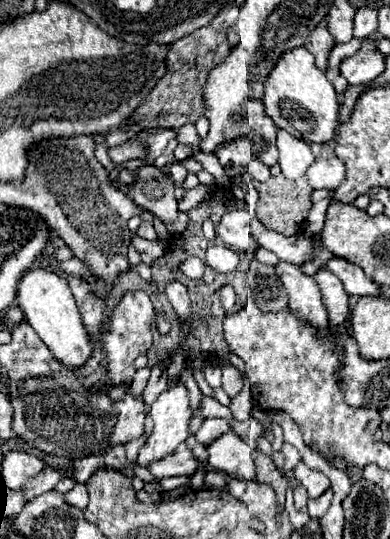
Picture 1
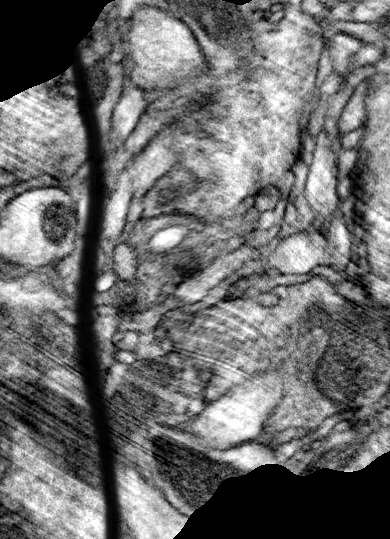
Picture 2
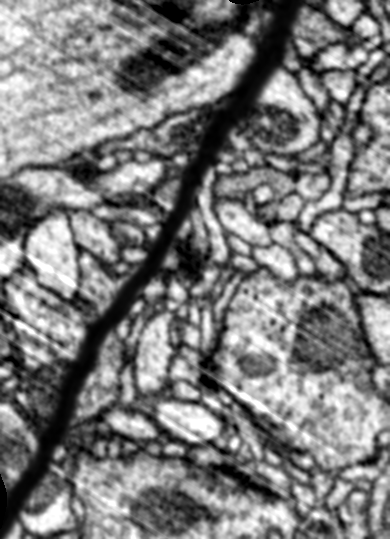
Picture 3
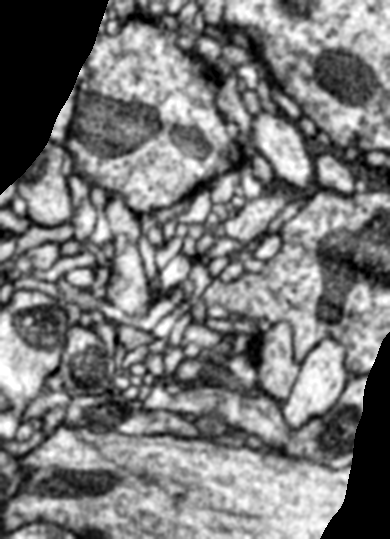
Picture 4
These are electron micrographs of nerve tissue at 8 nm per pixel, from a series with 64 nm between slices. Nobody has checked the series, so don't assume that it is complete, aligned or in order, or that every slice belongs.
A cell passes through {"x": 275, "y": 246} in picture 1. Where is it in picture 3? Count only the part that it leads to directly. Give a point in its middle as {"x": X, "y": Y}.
{"x": 235, "y": 218}

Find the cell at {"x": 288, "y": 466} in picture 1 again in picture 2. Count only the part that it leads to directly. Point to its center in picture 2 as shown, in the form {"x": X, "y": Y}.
{"x": 332, "y": 82}

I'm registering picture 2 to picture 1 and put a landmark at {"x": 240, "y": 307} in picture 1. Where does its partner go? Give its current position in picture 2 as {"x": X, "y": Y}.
{"x": 179, "y": 218}

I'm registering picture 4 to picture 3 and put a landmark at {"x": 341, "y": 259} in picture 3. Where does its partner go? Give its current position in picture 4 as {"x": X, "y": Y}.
{"x": 65, "y": 179}

